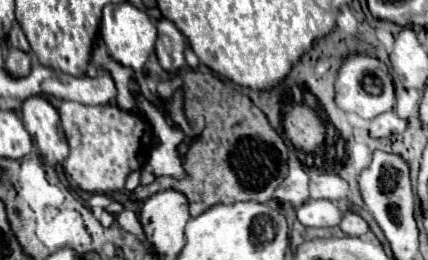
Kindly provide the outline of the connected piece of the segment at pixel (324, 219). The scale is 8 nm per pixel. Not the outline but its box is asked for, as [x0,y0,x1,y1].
[297,200,341,228]

